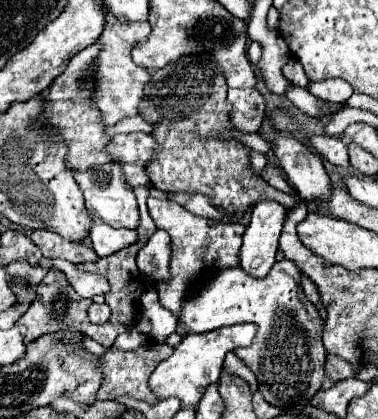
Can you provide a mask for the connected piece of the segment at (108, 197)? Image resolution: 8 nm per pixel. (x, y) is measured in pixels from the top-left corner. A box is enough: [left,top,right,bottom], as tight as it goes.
[74,164,138,228]

